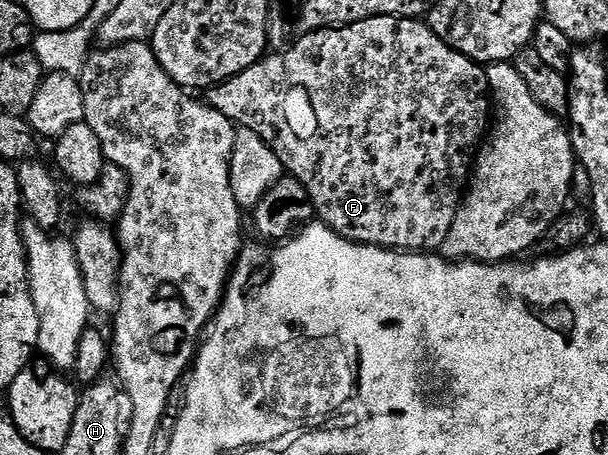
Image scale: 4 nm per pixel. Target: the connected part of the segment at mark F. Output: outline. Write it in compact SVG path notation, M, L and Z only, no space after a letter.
M372 17L368 21L347 27L313 31L311 35L303 35L293 41L295 43L287 51L282 51L279 55L267 54L239 75L214 84L208 91L210 106L224 113L224 117L228 117L238 127L252 129L252 133L256 133L273 149L276 157L280 157L283 172L304 185L315 216L340 237L353 243L386 247L389 251L437 252L448 237L448 229L452 229L452 221L472 174L476 152L484 142L492 119L492 96L486 80L486 67L452 49L440 37L436 37L434 30L418 17Z

